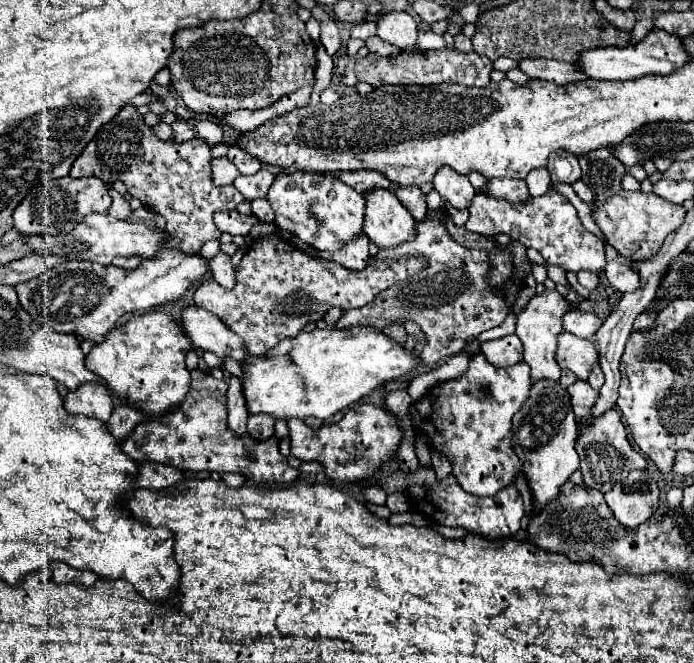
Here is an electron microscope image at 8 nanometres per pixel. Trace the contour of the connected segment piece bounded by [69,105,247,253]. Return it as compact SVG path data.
M125 105L125 109L121 109L113 121L101 127L101 131L103 133L99 133L75 159L69 175L99 177L107 185L123 181L135 199L139 199L145 207L153 207L155 213L165 217L165 233L171 235L167 249L199 253L205 241L219 237L219 231L215 231L213 213L221 209L235 209L239 203L247 201L233 185L213 185L211 151L203 139L183 143L161 141L133 105Z

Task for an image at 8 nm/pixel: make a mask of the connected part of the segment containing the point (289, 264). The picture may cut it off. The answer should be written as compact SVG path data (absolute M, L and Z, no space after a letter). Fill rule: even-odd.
M271 233L271 235L255 239L249 245L247 253L243 255L241 269L235 273L235 287L233 289L223 289L217 281L207 279L197 287L194 293L194 304L215 313L229 329L233 329L245 341L245 347L249 349L251 355L265 355L281 339L295 337L307 323L323 319L327 309L339 307L339 309L347 311L347 309L363 307L363 305L371 303L379 291L385 291L387 287L391 287L391 285L395 285L411 275L417 275L425 267L427 267L427 259L421 255L401 257L397 261L379 261L371 255L367 261L367 267L363 271L351 271L339 263L311 257L305 251L301 251L299 247L295 247L293 243L289 243L287 239L283 239L281 235Z

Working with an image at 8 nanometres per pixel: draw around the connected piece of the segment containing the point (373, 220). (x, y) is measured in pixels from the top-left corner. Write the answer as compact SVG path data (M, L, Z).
M371 189L365 193L363 233L381 249L401 245L413 239L415 219L403 209L393 191Z

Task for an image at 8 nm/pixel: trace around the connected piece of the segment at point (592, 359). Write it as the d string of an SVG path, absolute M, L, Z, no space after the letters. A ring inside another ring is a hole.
M563 331L557 337L555 359L561 369L573 371L579 379L587 379L593 365L599 363L599 355L595 351L595 345L587 339L579 339L567 331Z

